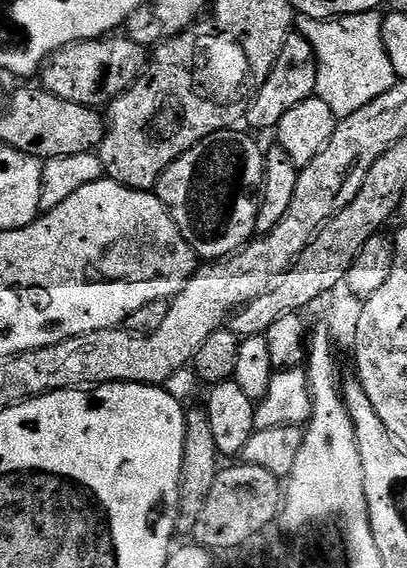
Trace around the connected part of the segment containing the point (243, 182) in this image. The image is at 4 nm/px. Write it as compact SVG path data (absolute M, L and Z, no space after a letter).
M234 128L215 132L195 144L195 148L169 165L155 187L157 197L169 209L169 215L175 220L179 232L201 260L228 258L236 254L251 241L257 228L261 191L265 188L265 154L252 133L240 134L239 131Z

